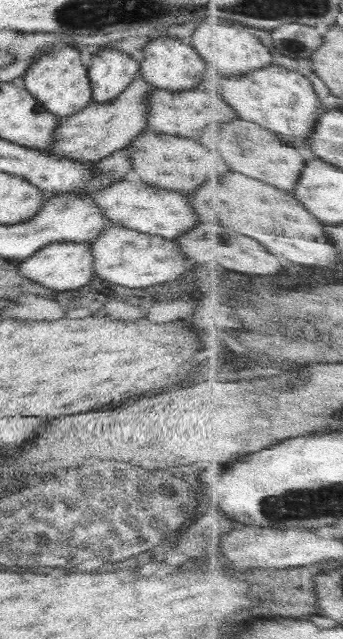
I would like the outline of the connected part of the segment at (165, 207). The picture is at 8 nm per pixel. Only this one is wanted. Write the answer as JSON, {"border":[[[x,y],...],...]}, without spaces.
{"border":[[[117,180],[98,190],[93,195],[93,200],[112,226],[128,227],[148,235],[175,239],[191,227],[197,226],[196,223],[199,221],[185,193],[151,186],[142,180],[138,182]]]}

